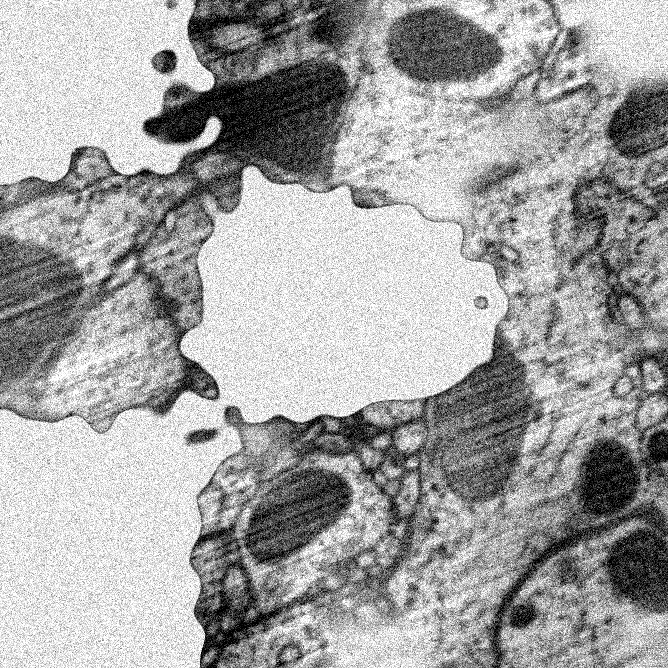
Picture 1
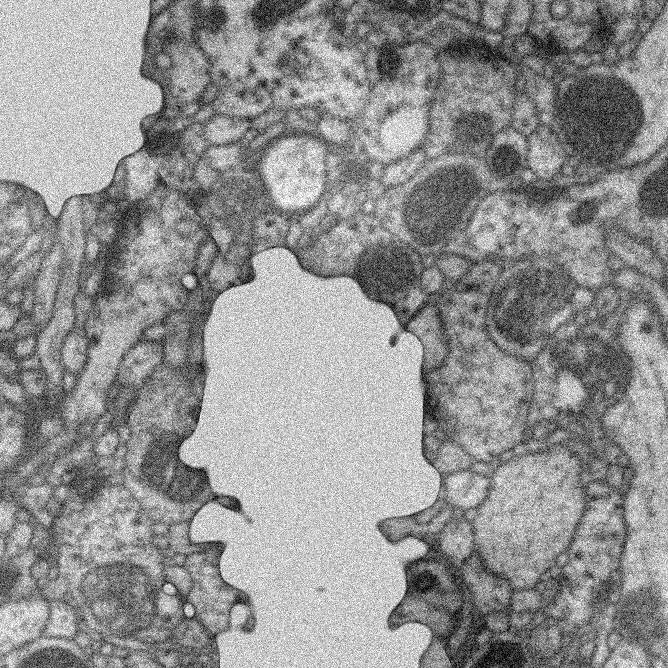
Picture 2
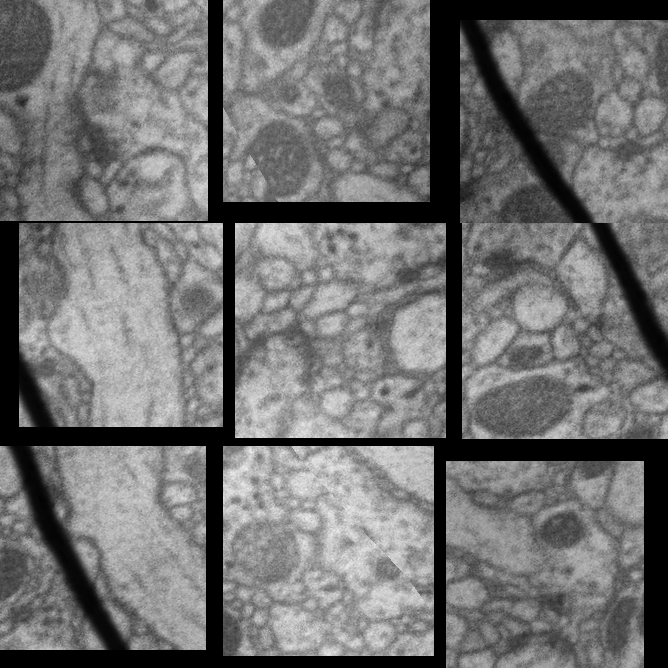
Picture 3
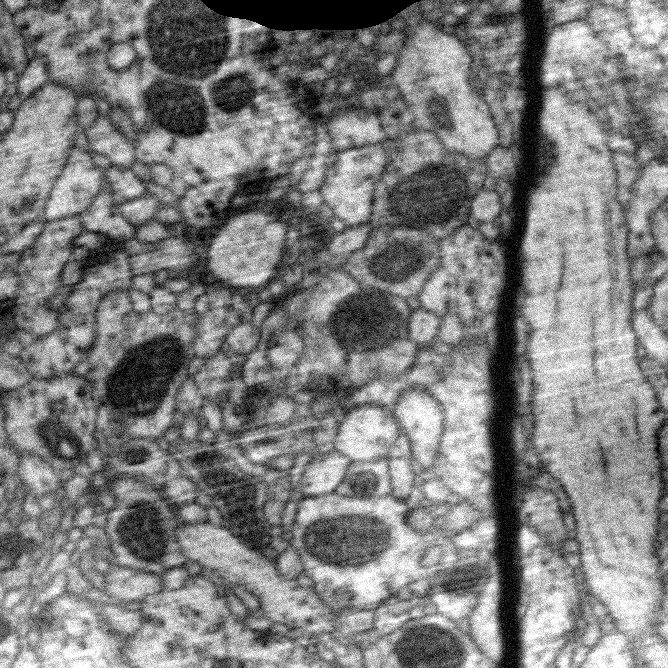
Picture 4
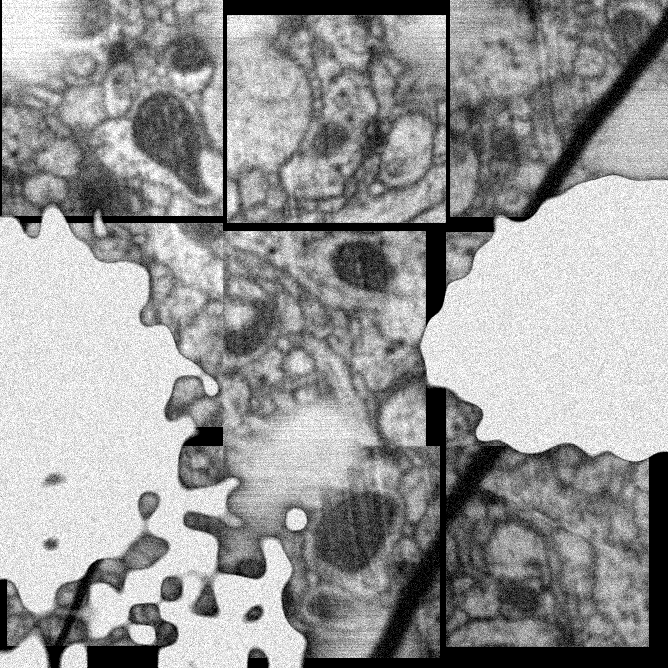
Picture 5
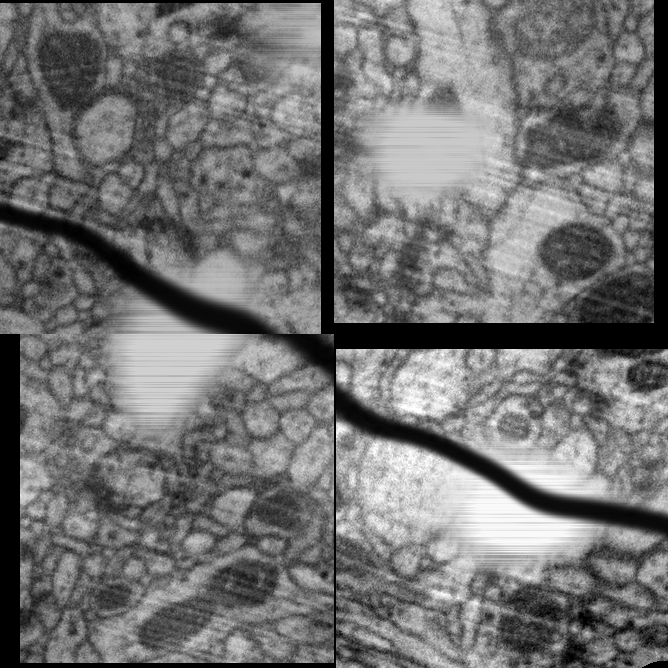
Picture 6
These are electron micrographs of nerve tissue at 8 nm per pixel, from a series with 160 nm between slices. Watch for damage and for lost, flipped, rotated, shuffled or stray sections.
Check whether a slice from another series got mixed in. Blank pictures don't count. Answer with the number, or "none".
1

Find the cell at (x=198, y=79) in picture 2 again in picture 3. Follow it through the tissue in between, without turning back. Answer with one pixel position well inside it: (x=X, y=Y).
(x=285, y=230)

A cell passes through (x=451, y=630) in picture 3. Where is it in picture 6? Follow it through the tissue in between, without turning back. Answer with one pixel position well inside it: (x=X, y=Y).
(x=230, y=508)

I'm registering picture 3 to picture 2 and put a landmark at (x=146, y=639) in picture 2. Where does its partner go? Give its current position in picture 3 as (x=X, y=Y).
(x=295, y=587)

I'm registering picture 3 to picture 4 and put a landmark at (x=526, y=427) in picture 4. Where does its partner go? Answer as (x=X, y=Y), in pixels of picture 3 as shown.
(x=38, y=309)

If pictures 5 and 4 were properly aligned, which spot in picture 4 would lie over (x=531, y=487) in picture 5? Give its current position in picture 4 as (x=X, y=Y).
(x=412, y=379)

